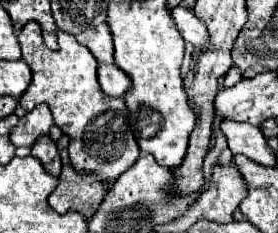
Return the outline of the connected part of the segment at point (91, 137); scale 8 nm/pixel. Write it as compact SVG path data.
M28 22L22 28L18 42L22 46L22 60L32 70L32 82L20 96L18 104L26 112L40 102L48 104L54 124L70 138L68 152L72 166L86 176L96 176L98 182L114 182L140 158L140 148L128 122L124 98L112 98L102 92L96 80L98 62L86 46L76 42L74 36L58 32L60 50L54 52L42 42L40 26L36 22Z

